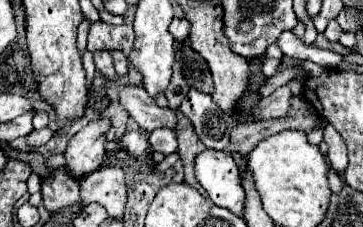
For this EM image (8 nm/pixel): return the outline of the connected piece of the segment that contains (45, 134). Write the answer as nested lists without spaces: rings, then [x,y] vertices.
[[[44,127],[44,129],[34,129],[28,137],[26,137],[26,143],[28,147],[40,147],[40,145],[46,145],[50,139],[52,139],[52,129],[50,127]]]

